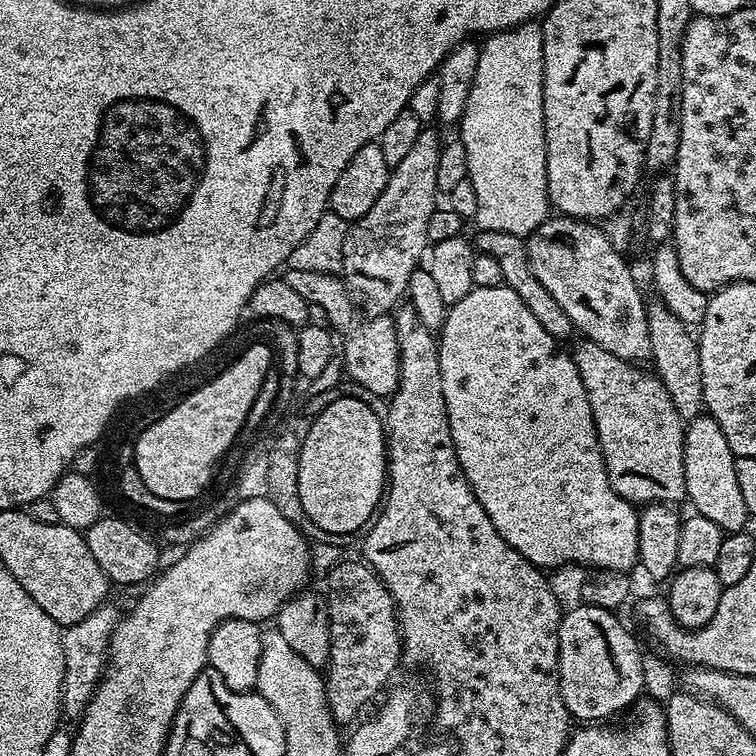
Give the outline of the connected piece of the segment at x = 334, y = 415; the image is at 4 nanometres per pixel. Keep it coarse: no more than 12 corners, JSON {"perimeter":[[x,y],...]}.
{"perimeter":[[334,398],[300,451],[298,498],[359,533],[385,492],[386,428]]}

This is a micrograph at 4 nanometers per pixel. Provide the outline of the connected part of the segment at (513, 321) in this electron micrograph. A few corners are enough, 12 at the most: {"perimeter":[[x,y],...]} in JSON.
{"perimeter":[[514,290],[438,333],[458,462],[541,570],[637,567],[571,355]]}

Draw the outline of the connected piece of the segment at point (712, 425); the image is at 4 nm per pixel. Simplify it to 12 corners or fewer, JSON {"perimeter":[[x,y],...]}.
{"perimeter":[[707,414],[684,430],[686,497],[725,532],[749,523],[737,456]]}

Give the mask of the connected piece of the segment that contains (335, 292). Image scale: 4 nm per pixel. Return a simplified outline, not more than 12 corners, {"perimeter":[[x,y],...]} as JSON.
{"perimeter":[[288,268],[282,279],[326,309],[347,379],[391,397],[400,381],[395,319],[360,320],[339,275]]}

